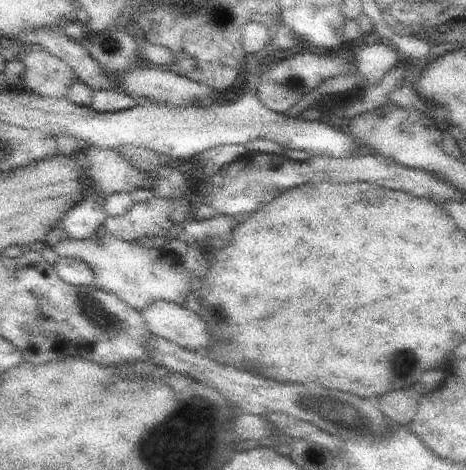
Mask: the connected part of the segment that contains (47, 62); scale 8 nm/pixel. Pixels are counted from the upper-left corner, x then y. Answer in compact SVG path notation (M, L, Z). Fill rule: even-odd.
M34 47L23 62L24 88L44 97L67 96L71 85L79 79L67 62L45 48Z

